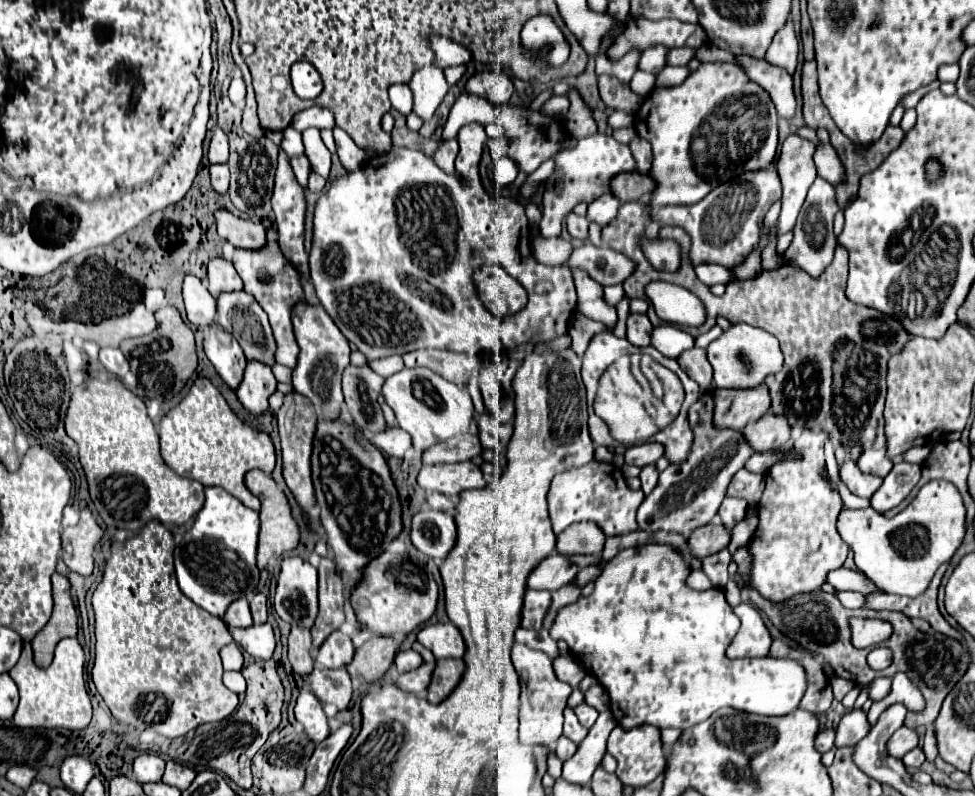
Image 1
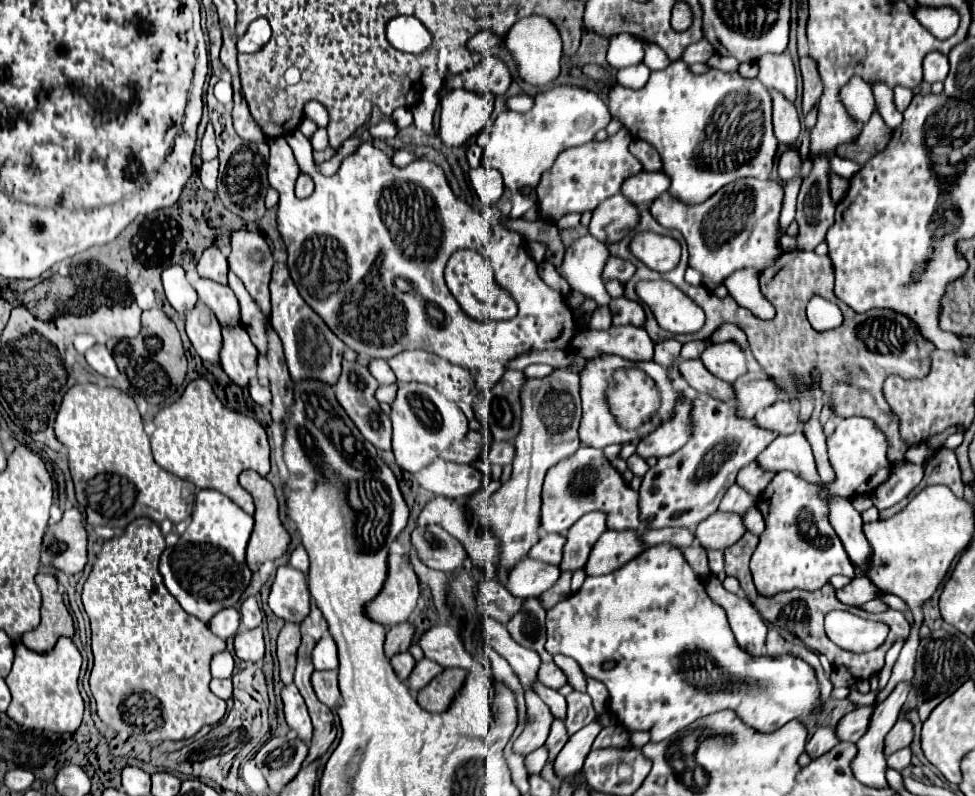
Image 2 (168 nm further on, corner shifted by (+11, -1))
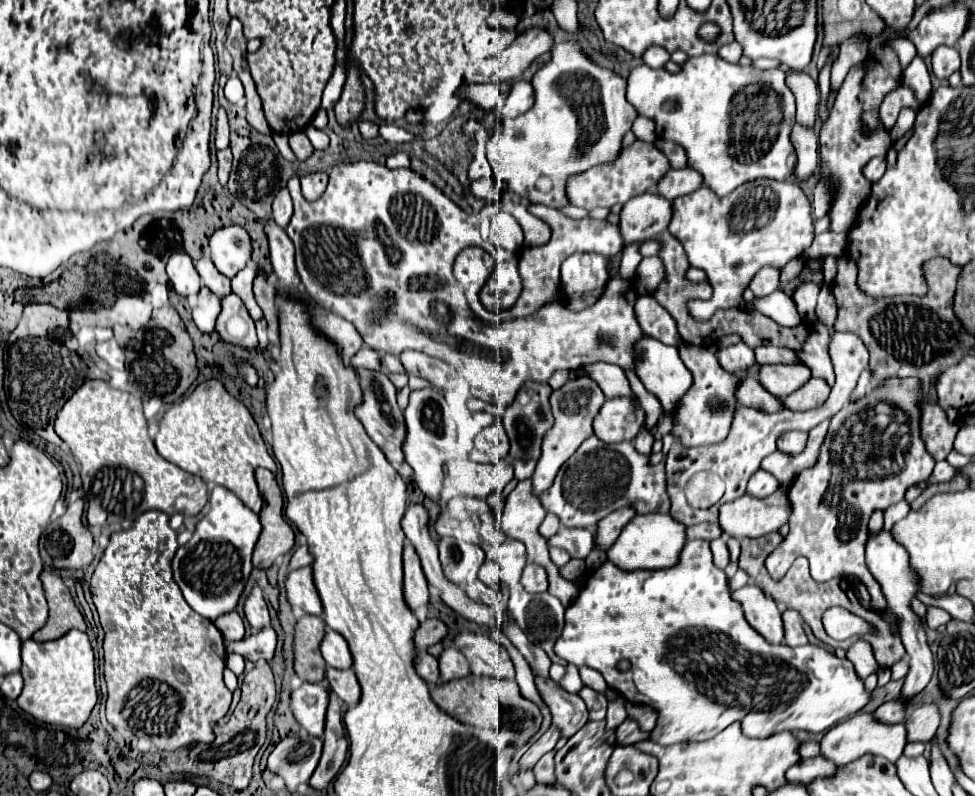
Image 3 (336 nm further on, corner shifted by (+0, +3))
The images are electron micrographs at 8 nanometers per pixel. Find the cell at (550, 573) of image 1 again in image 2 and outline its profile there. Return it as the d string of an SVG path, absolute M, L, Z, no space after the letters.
M525 556L509 572L507 590L515 596L537 598L559 580L559 574L561 574L561 570L557 566L543 564L541 560L533 560L533 558Z

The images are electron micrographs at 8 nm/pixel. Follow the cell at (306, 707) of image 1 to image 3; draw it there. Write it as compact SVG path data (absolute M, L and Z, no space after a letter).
M304 682L298 690L292 692L292 714L302 728L308 730L312 736L324 734L324 718L328 708L328 694L330 688L324 682L310 684Z

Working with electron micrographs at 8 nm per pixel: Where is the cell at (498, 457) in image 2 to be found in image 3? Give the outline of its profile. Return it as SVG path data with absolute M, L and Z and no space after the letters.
M514 460L514 476L516 476L516 480L520 482L520 480L526 480L526 478L530 478L532 474L534 474L534 468L536 468L536 462L534 460Z

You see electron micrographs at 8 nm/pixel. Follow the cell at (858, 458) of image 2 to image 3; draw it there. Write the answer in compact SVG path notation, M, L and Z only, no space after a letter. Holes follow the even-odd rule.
M886 378L886 380L880 382L880 386L876 386L872 392L868 392L864 396L864 400L850 402L836 416L832 416L830 428L828 428L828 434L822 442L816 464L802 470L798 474L798 478L794 480L792 488L790 488L790 502L794 506L794 516L790 516L790 534L766 558L766 568L768 568L768 572L774 580L782 580L786 576L786 572L790 570L792 562L798 556L804 556L804 558L810 560L810 574L816 582L828 582L836 576L856 576L858 580L862 580L866 584L866 588L872 596L874 608L880 608L880 610L886 608L886 598L882 596L882 590L878 588L878 582L870 574L870 570L866 566L866 560L864 560L864 548L866 548L866 538L868 538L868 520L870 520L874 510L886 510L894 502L904 500L906 490L914 484L926 482L930 478L932 470L934 470L936 460L930 456L930 452L926 450L924 440L920 436L920 416L922 416L920 404L922 404L922 384L920 384L920 380L916 380L916 378L904 378L904 380ZM878 402L886 402L886 404L892 404L892 406L904 410L904 414L908 416L908 422L910 422L910 444L908 444L908 448L900 446L900 450L898 450L894 446L894 448L890 448L888 458L884 458L884 444L886 442L884 442L884 438L880 438L880 432L874 430L872 420L870 420L874 416L874 406ZM854 434L864 434L864 436L858 436L858 438L864 438L864 440L860 440L860 444L856 444ZM866 436L870 436L870 438L866 438ZM854 452L856 454L866 454L866 456L856 456L854 458L852 456ZM856 460L860 460L860 462L856 462ZM836 520L838 520L838 530L836 530Z

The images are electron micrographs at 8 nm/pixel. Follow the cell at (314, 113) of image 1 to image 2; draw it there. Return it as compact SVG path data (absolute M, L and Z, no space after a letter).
M311 100L311 102L305 104L303 116L309 118L309 120L313 120L317 126L327 126L329 122L329 114L326 108L322 104L319 104L319 102L315 102L315 100Z

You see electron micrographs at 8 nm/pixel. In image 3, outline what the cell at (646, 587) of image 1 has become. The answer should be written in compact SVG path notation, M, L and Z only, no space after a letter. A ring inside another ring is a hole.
M690 540L686 544L686 548L682 550L682 564L678 564L678 568L660 568L660 570L638 570L638 572L626 572L622 568L618 568L616 564L612 564L610 560L606 560L602 566L598 566L596 570L586 572L584 576L584 584L580 588L578 598L572 602L572 606L566 610L566 626L562 630L562 636L556 640L554 652L564 658L568 664L574 664L576 668L580 666L588 666L598 670L608 688L612 688L614 692L622 694L628 702L634 704L646 704L650 708L654 708L658 712L658 724L654 728L654 732L650 734L650 738L662 746L668 744L678 744L678 742L702 742L702 740L710 740L714 738L718 732L722 732L726 726L730 726L732 722L740 722L742 724L742 732L746 736L752 738L766 738L772 736L776 732L788 730L788 728L824 728L824 730L806 730L806 732L826 732L832 726L840 724L842 720L858 714L872 698L872 694L864 688L864 680L858 678L854 666L850 664L848 658L838 658L836 654L814 646L814 644L806 644L806 646L798 646L798 648L790 648L786 644L770 644L766 642L744 618L742 606L730 598L730 590L728 590L728 582L726 582L726 574L724 570L716 568L712 562L712 552L710 552L710 542L706 540ZM620 660L628 660L630 662L630 670L622 672L618 670L618 662Z

